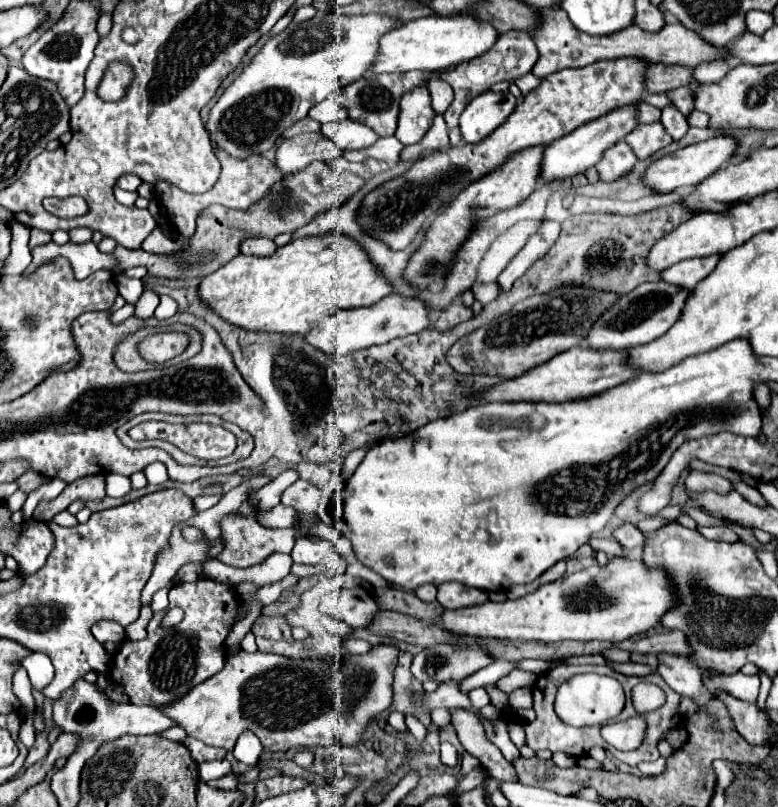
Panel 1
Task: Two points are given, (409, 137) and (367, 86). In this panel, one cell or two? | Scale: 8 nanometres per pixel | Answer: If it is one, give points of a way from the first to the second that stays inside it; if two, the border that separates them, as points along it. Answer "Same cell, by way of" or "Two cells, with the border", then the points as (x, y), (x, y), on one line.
Two cells, with the border (395, 136), (395, 132), (398, 128), (400, 101), (402, 100), (402, 97), (407, 92), (412, 91), (412, 89), (415, 89), (416, 87), (427, 86)

